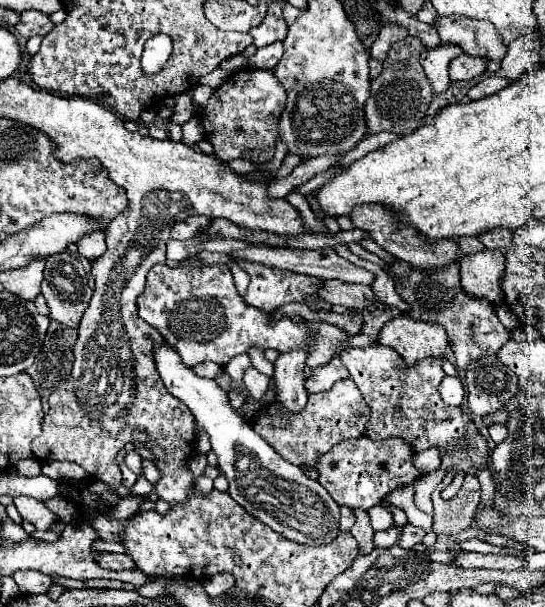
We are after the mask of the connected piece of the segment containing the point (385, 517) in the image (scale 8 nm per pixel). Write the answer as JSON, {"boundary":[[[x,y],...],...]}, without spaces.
{"boundary":[[[385,507],[371,509],[371,511],[369,511],[369,517],[371,517],[371,525],[373,525],[375,531],[385,531],[385,529],[391,527],[391,523],[393,523],[393,515],[391,515]]]}

